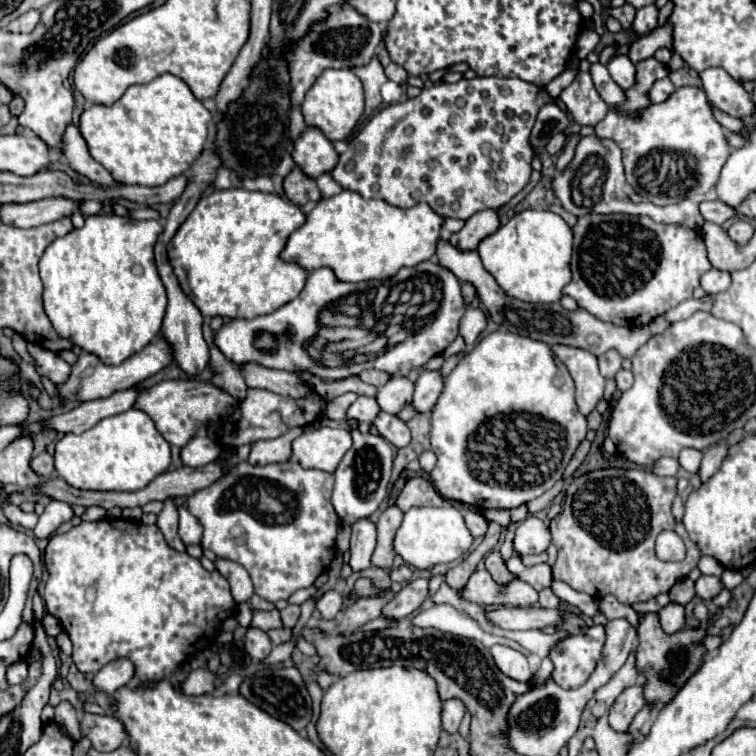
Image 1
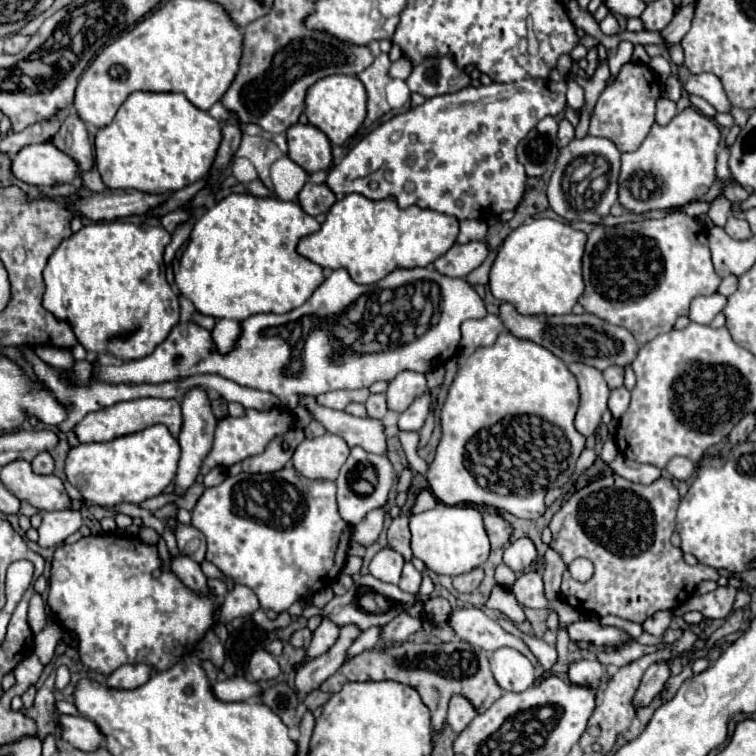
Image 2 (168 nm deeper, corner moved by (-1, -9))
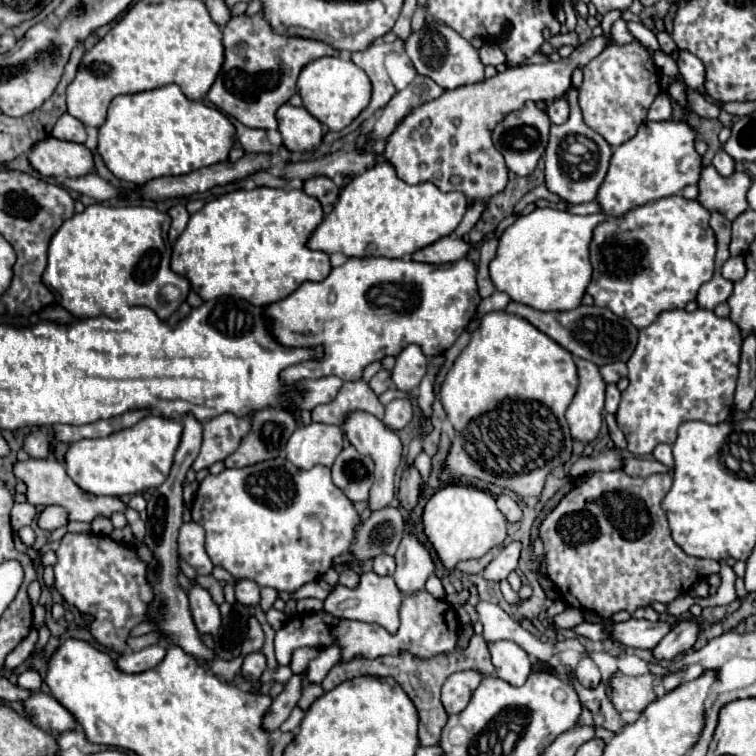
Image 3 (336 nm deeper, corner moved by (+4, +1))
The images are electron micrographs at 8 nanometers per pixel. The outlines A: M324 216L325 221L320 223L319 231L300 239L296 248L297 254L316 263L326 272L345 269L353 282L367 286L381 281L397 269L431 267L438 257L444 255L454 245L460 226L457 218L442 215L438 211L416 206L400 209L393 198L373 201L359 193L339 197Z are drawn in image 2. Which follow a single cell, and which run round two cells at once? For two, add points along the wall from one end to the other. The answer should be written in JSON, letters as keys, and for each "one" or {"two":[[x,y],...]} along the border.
{"A":"one"}

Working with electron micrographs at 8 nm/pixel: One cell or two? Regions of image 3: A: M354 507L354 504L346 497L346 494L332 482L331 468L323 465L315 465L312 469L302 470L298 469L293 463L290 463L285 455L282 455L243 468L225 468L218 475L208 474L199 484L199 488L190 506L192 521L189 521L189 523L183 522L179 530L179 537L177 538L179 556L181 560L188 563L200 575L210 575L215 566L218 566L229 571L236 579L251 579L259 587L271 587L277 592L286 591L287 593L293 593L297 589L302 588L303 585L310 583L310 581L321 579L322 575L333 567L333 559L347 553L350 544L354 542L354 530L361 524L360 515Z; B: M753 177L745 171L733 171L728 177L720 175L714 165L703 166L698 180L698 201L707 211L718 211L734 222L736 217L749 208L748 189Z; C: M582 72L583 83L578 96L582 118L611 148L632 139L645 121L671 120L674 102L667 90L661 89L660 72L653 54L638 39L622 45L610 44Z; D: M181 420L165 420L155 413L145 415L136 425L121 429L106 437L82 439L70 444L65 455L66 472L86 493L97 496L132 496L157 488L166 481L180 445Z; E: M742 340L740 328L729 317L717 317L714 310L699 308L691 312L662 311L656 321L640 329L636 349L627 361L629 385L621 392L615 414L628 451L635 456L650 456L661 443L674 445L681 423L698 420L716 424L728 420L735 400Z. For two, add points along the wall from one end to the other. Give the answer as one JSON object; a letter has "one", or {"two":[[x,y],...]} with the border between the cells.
{"A":{"two":[[192,520],[204,532],[204,550],[214,566]]},"B":"one","C":{"two":[[662,89],[649,106],[646,113],[647,120]]},"D":"one","E":"one"}

